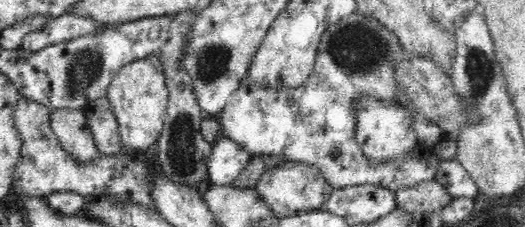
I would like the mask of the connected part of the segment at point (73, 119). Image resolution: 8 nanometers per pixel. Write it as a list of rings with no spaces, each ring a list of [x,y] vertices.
[[[82,110],[52,111],[51,121],[63,149],[79,164],[93,164],[103,155]]]

